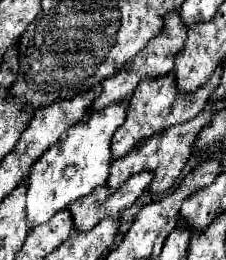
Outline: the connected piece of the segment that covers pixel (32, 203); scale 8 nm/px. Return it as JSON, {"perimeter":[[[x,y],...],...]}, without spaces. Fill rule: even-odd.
{"perimeter":[[[118,102],[118,106],[106,106],[102,114],[90,114],[90,118],[72,126],[66,138],[50,146],[48,152],[42,154],[42,158],[38,158],[28,176],[30,184],[28,184],[26,210],[30,226],[48,222],[58,210],[66,208],[70,202],[106,184],[110,164],[114,160],[110,158],[110,138],[114,136],[114,130],[122,126],[124,120],[126,120],[126,102]]]}

